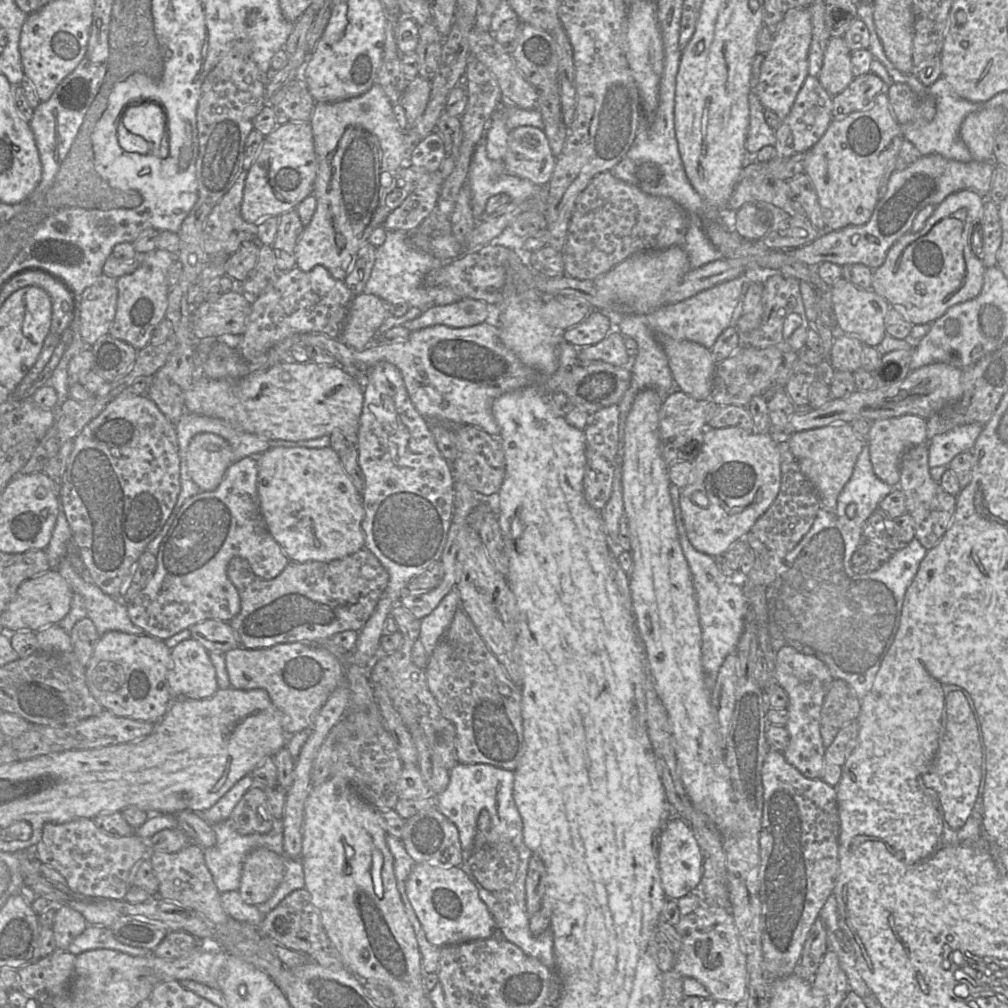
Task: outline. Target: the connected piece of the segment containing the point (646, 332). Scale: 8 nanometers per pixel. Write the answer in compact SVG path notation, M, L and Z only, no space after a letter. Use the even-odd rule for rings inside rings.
M744 276L739 278L720 283L712 288L703 290L696 295L689 297L683 301L666 304L653 312L640 315L640 314L629 314L622 315L619 318L614 318L615 330L618 330L624 337L630 337L637 342L638 349L637 354L631 359L627 366L631 372L630 387L624 394L622 400L618 404L620 411L620 445L621 445L621 422L623 422L631 408L633 400L636 394L646 387L655 388L662 397L666 396L672 390L677 389L668 365L667 356L659 343L657 336L666 335L675 340L688 340L703 347L711 349L716 342L720 334L728 327L735 325L740 315L740 304L742 296L744 294L744 287L747 286L747 280Z

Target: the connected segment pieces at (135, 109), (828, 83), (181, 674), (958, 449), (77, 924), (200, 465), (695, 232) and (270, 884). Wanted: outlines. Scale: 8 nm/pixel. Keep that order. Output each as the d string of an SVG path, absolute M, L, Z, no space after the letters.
M155 102L130 105L123 113L122 123L131 133L141 136L153 145L152 155L159 159L161 139L166 133L166 116Z
M830 37L817 77L831 96L841 93L854 79L851 53L843 37Z
M189 638L172 648L167 683L173 700L211 697L218 685L215 668L205 647Z
M979 423L966 424L935 436L928 443L929 467L948 466L958 454L970 452L983 427Z
M68 905L59 906L52 924L56 948L59 950L67 950L71 942L88 925L84 916L78 911Z
M199 433L190 441L187 467L192 480L201 491L216 489L233 463L232 448L221 436Z
M689 221L683 248L688 255L692 269L724 258L723 254L708 239L701 226L691 225Z
M256 848L244 860L238 891L246 904L258 906L273 895L283 877L283 856Z

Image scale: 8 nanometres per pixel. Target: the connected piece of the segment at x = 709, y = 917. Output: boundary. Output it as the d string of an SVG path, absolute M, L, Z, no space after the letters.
M701 904L691 913L680 917L674 928L681 938L681 949L675 956L673 970L683 978L692 978L702 984L709 992L710 999L741 1006L747 996L746 956L730 911L720 907L709 907Z

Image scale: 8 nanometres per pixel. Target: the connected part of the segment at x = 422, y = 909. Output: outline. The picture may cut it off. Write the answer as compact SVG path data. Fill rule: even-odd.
M427 862L416 863L406 880L405 892L428 942L436 947L486 939L492 936L496 928L487 906L479 898L477 888L459 866L444 869Z

